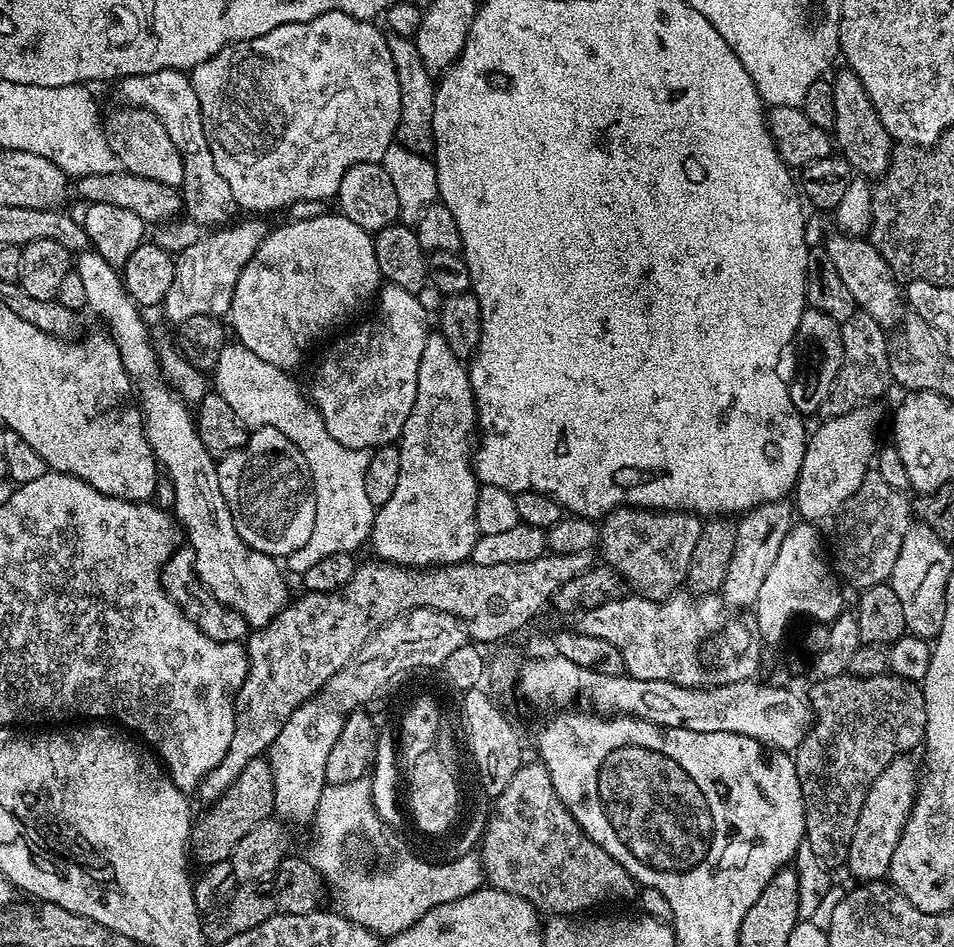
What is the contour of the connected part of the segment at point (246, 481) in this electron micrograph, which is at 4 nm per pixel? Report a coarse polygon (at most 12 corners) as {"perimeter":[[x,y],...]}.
{"perimeter":[[282,430],[219,457],[251,548],[287,558],[316,513],[310,466]]}

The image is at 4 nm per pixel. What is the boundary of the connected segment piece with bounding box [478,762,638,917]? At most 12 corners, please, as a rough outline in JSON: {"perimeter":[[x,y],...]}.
{"perimeter":[[539,762],[495,797],[485,881],[549,917],[635,901]]}

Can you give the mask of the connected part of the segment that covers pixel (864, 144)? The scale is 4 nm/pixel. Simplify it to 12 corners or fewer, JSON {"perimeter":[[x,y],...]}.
{"perimeter":[[861,79],[831,81],[839,153],[861,177],[883,176],[894,141]]}

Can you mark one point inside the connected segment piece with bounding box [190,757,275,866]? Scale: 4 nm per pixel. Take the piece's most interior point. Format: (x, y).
(248, 800)

